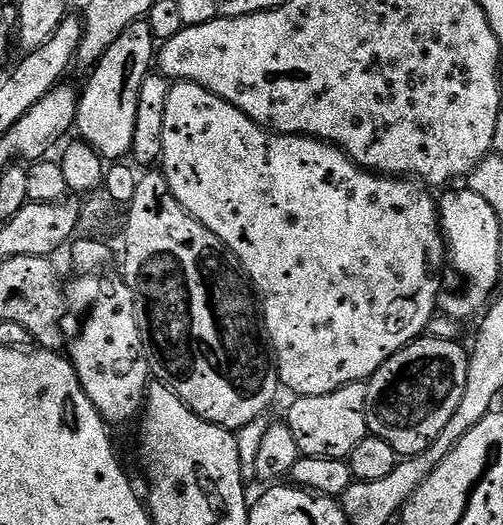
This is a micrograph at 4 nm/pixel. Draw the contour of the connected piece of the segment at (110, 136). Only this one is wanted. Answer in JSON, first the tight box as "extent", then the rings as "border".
{"extent":[75,22,155,161],"border":[[[148,22],[132,23],[119,41],[103,53],[103,57],[92,68],[85,91],[80,92],[77,104],[75,131],[84,142],[90,143],[97,154],[106,161],[121,161],[131,152],[131,137],[135,137],[136,105],[139,104],[140,86],[149,76],[155,63],[155,40]]]}

